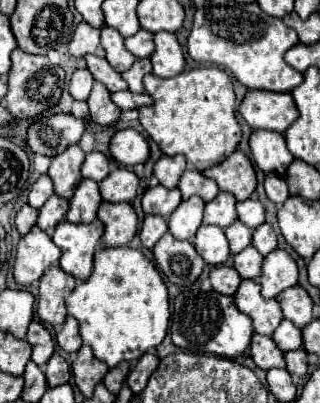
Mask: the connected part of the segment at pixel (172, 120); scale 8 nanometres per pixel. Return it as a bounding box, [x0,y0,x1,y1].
[138,66,242,172]

